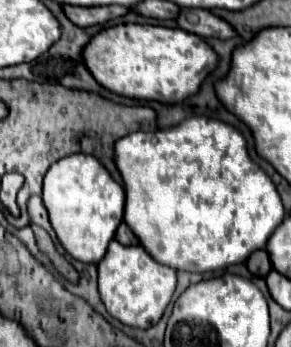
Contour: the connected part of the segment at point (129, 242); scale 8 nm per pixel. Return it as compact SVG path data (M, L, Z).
M122 222L120 226L118 226L118 230L116 230L116 240L120 242L120 244L124 244L124 246L134 246L134 244L138 244L138 238L132 234L132 230Z

